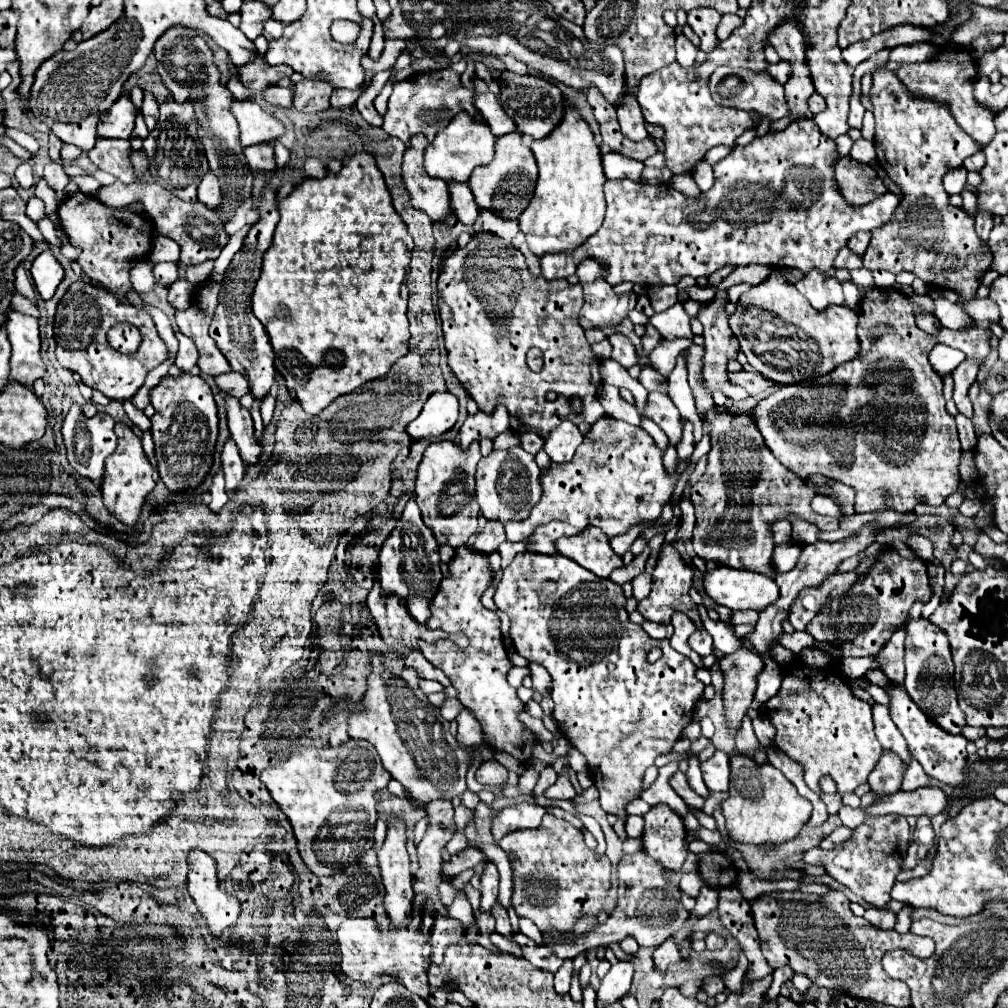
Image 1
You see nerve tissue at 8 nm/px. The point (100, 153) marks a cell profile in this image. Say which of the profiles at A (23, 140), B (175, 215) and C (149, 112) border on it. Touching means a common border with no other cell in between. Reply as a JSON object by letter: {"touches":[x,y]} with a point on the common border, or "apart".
{"A":"apart","B":{"touches":[125,183]},"C":"apart"}

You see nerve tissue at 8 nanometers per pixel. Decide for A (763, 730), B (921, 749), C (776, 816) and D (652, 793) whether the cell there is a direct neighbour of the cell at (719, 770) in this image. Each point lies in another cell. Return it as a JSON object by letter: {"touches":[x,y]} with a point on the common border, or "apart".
{"A":"apart","B":"apart","C":{"touches":[729,772]},"D":"apart"}

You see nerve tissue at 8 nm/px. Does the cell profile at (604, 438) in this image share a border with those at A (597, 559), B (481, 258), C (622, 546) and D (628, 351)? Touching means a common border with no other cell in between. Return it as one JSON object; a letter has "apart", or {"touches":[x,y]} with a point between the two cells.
{"A":{"touches":[597,527]},"B":{"touches":[597,420]},"C":{"touches":[628,530]},"D":"apart"}

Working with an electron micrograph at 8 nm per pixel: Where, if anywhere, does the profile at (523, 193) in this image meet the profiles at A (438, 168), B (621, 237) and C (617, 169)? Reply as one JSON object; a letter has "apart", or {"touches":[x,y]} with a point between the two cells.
{"A":{"touches":[484,164]},"B":"apart","C":"apart"}

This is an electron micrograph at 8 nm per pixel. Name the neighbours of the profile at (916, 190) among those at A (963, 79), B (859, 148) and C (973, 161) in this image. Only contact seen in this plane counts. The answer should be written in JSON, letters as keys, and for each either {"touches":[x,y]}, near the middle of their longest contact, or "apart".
{"A":{"touches":[943,106]},"B":{"touches":[874,149]},"C":{"touches":[968,156]}}

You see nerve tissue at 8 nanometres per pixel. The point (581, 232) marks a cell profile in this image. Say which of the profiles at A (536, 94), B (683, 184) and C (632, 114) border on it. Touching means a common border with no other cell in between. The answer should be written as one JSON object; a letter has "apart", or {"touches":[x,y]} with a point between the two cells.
{"A":{"touches":[558,124]},"B":"apart","C":"apart"}

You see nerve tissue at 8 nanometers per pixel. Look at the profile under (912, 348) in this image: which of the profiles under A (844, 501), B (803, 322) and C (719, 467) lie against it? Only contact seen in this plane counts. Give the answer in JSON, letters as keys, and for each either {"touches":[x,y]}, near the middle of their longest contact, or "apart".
{"A":{"touches":[850,487]},"B":{"touches":[850,360]},"C":{"touches":[774,454]}}

